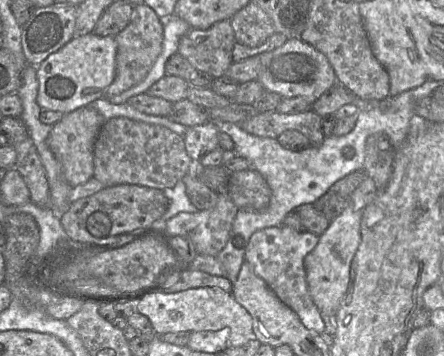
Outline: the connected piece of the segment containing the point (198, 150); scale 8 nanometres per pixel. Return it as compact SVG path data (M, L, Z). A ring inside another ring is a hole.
M213 121L189 127L183 136L185 148L193 162L200 160L219 145L218 134L220 129Z

